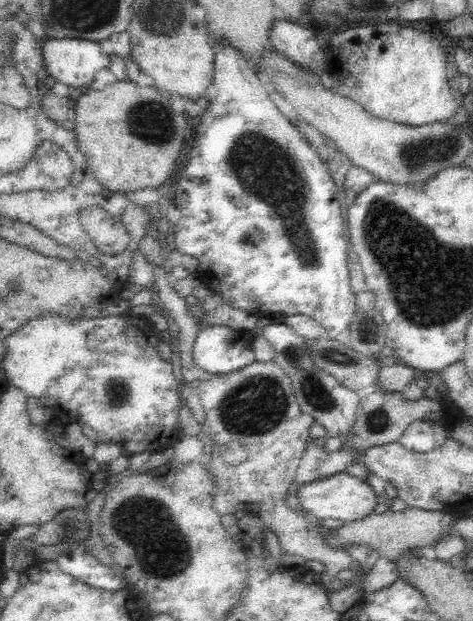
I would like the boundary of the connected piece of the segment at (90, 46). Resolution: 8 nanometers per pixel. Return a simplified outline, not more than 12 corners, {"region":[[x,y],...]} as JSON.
{"region":[[45,39],[48,75],[89,85],[110,64],[99,41]]}

